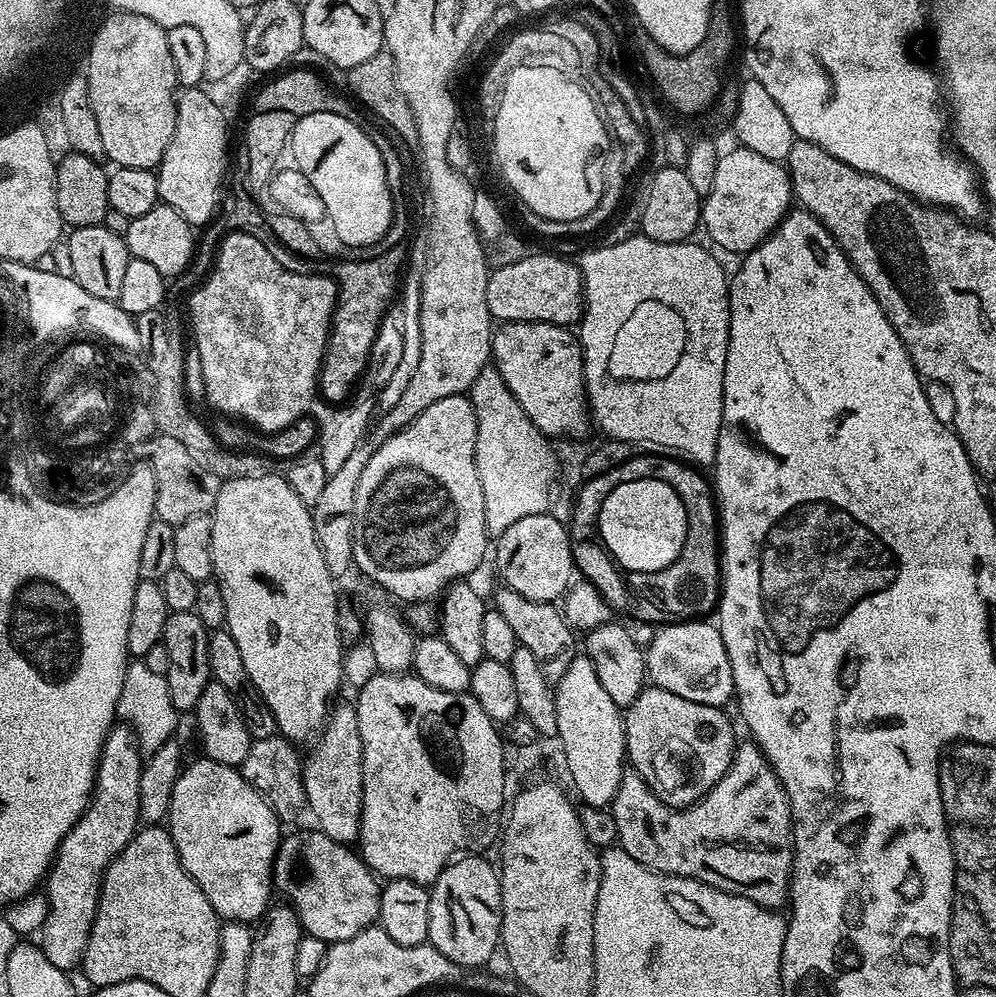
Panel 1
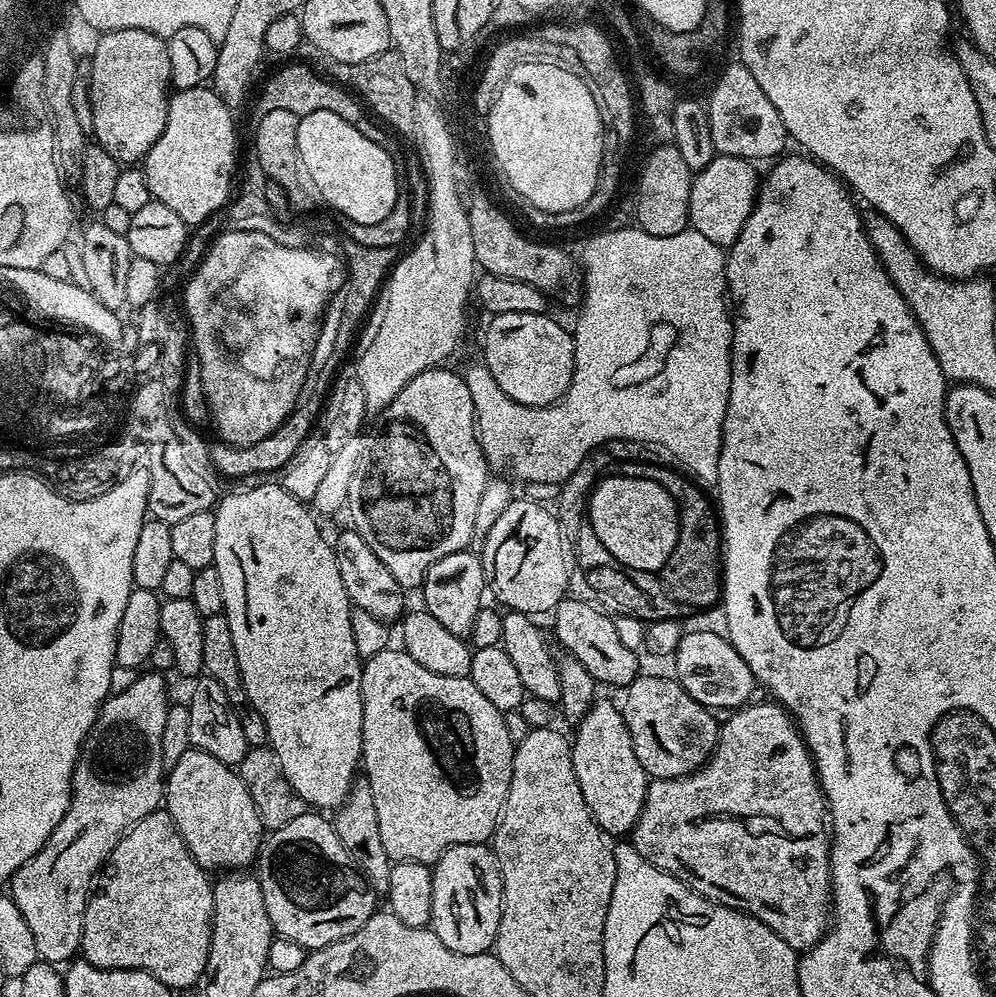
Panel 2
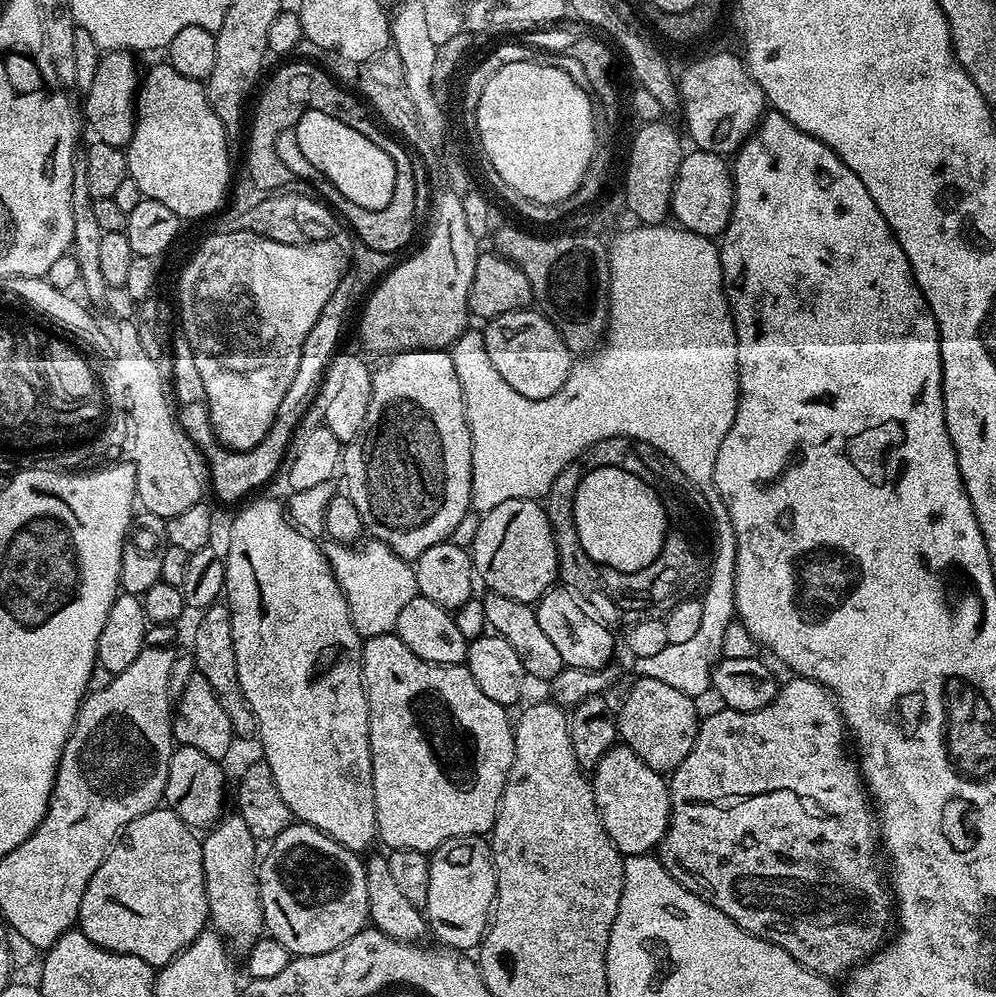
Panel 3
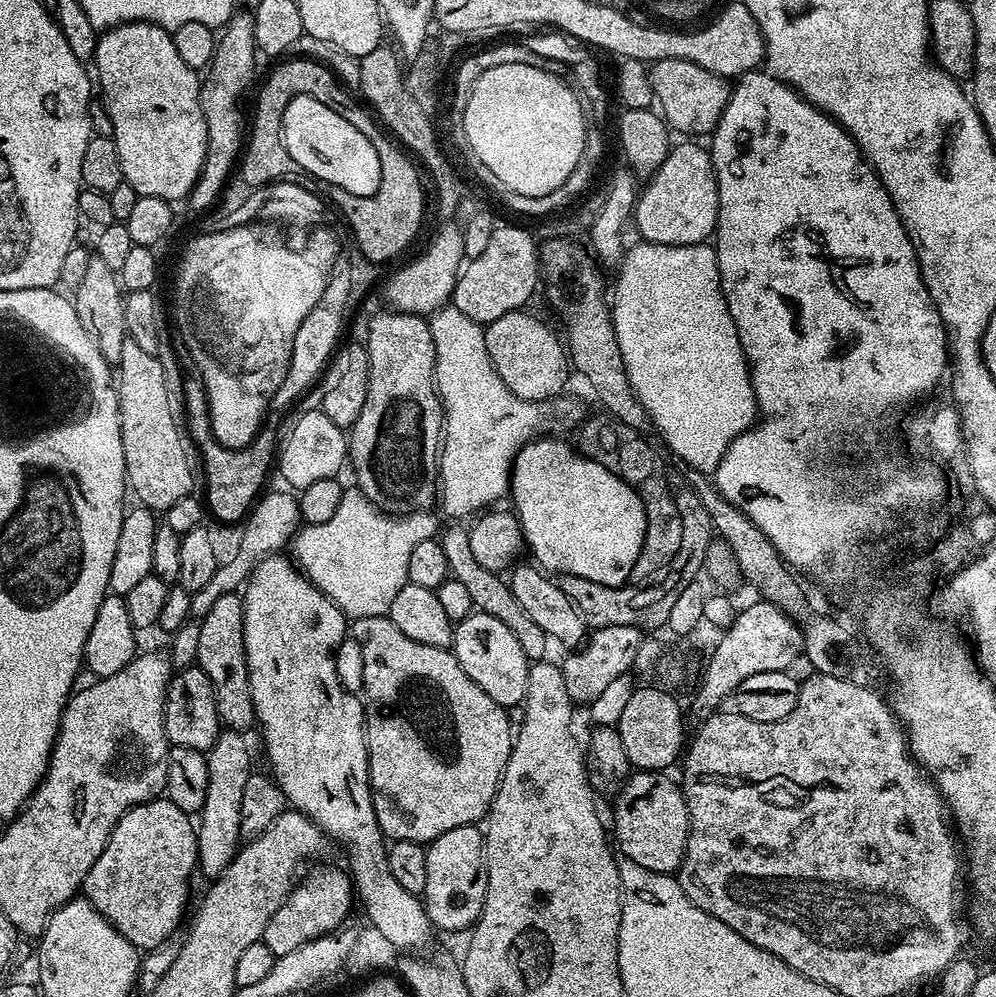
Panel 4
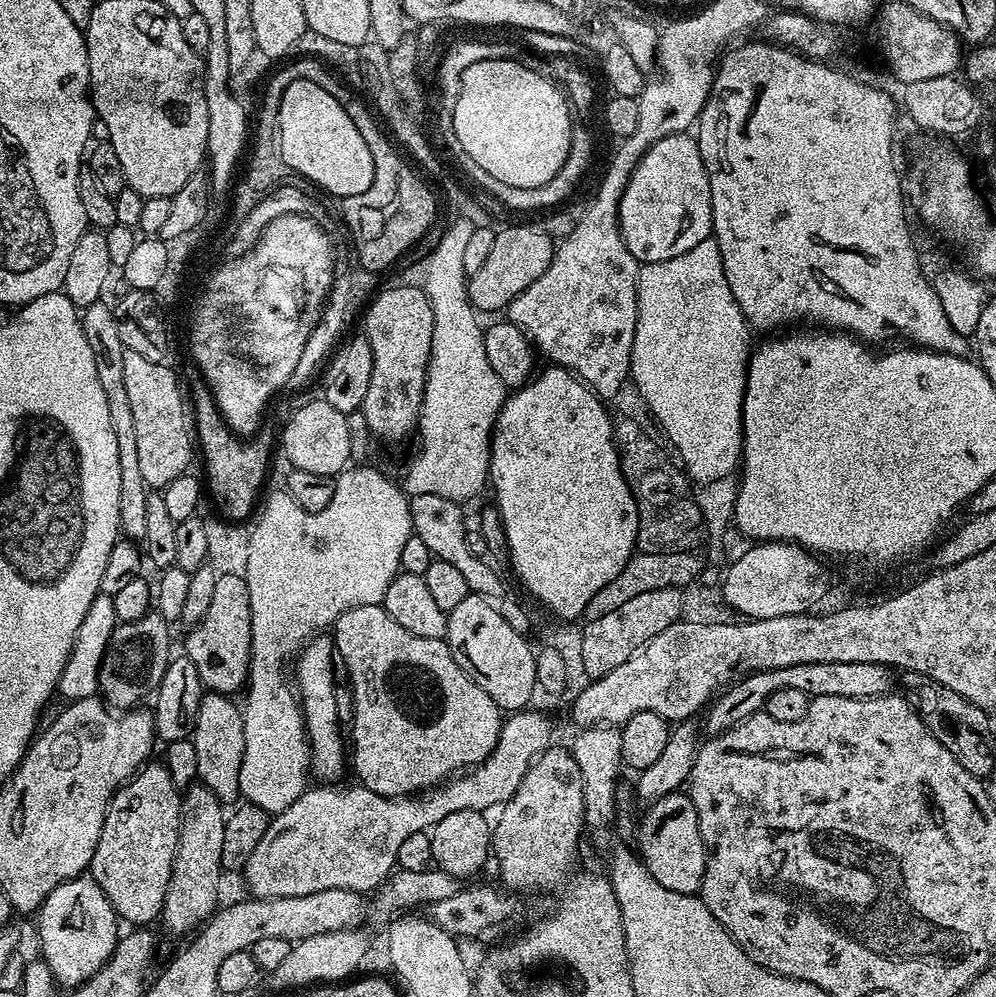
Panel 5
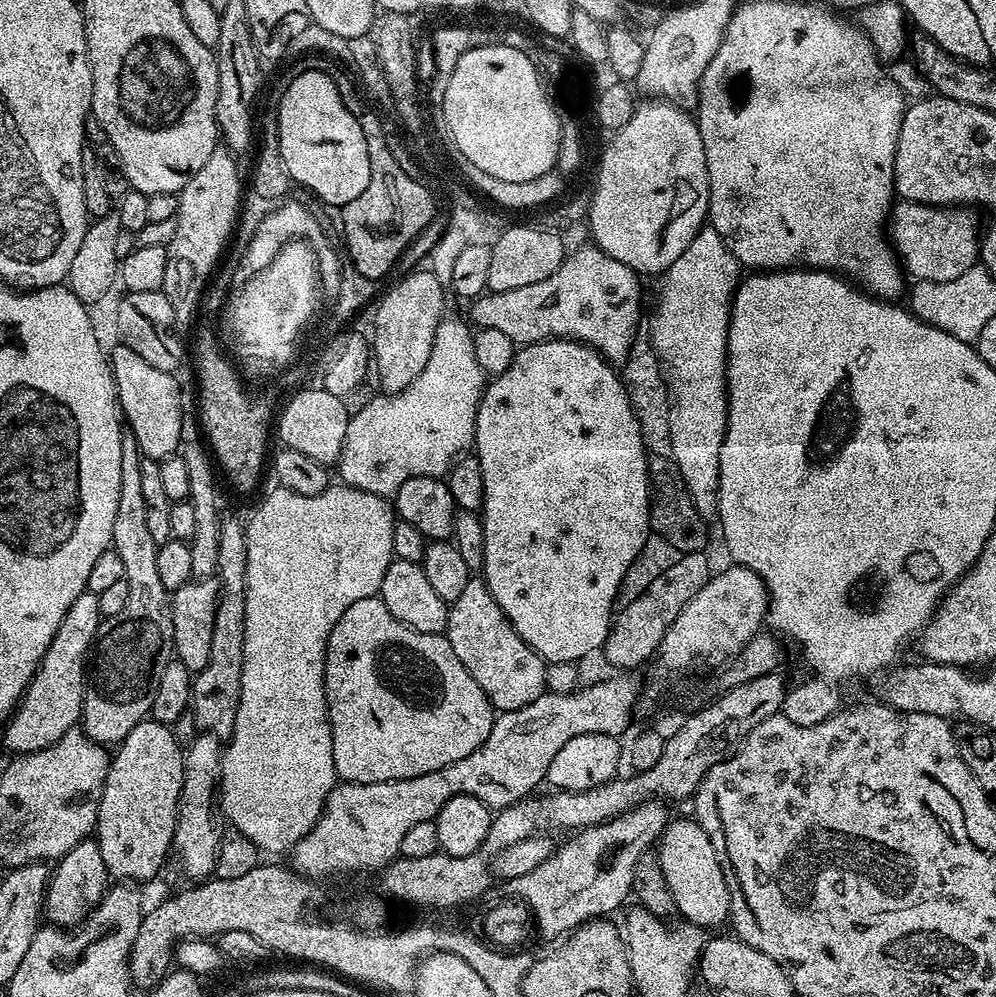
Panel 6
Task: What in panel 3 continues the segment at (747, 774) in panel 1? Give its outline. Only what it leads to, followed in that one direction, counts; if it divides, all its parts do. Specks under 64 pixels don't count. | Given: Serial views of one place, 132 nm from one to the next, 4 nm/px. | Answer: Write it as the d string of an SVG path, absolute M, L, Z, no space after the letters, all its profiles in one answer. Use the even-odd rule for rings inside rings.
M796 676L785 688L783 685L771 704L762 706L762 710L739 712L727 706L721 709L721 712L712 712L701 719L700 732L696 735L690 754L671 773L668 793L672 813L666 834L660 839L658 858L666 871L682 886L686 886L686 890L698 894L707 904L722 910L722 914L742 926L742 930L782 946L802 967L822 977L843 977L851 973L857 964L864 963L868 957L885 947L884 931L888 923L894 920L894 897L886 887L881 869L880 872L876 869L878 821L857 765L853 757L852 760L848 757L848 748L844 745L846 725L840 717L838 701L818 682L807 680L805 676Z

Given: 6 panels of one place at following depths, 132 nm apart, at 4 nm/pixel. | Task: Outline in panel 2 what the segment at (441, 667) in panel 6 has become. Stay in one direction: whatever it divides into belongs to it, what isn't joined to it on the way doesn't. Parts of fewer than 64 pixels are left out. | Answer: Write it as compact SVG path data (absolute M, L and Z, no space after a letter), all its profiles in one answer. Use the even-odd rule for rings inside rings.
M389 646L378 654L367 657L362 667L362 772L370 782L370 790L374 790L374 807L378 810L378 831L382 834L382 846L386 846L386 854L393 860L409 860L429 866L435 865L447 848L455 844L482 844L491 841L496 835L496 825L500 823L500 812L504 809L504 799L510 790L512 777L512 753L514 736L508 729L505 713L499 712L495 706L482 695L482 690L474 686L471 676L462 678L446 678L446 674L434 674L434 670L426 670L426 666L414 662L403 647Z

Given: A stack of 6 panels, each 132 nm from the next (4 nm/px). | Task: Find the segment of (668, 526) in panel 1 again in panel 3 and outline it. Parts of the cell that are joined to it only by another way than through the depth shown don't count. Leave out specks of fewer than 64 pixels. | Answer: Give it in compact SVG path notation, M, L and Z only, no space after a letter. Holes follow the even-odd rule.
M609 466L585 471L576 488L574 522L582 548L588 548L596 560L608 560L608 564L616 564L616 568L640 568L640 564L648 564L648 560L654 560L657 551L662 550L664 516L660 516L660 504L656 504L658 497L652 496L647 479L624 468L627 467Z

